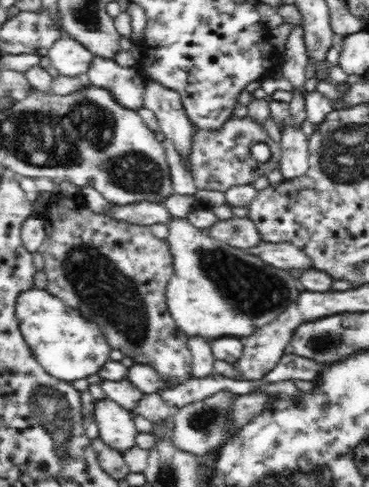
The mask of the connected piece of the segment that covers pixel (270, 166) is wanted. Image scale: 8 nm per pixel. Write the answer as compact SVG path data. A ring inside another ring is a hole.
M229 114L219 128L203 128L192 126L189 136L189 149L179 153L181 161L193 176L194 184L199 190L209 192L227 192L234 186L252 185L257 178L265 177L275 168L280 167L281 146L275 142L269 132L263 127L263 120L256 116L239 116ZM257 142L265 142L271 147L272 157L267 164L255 162L251 157L250 147Z

